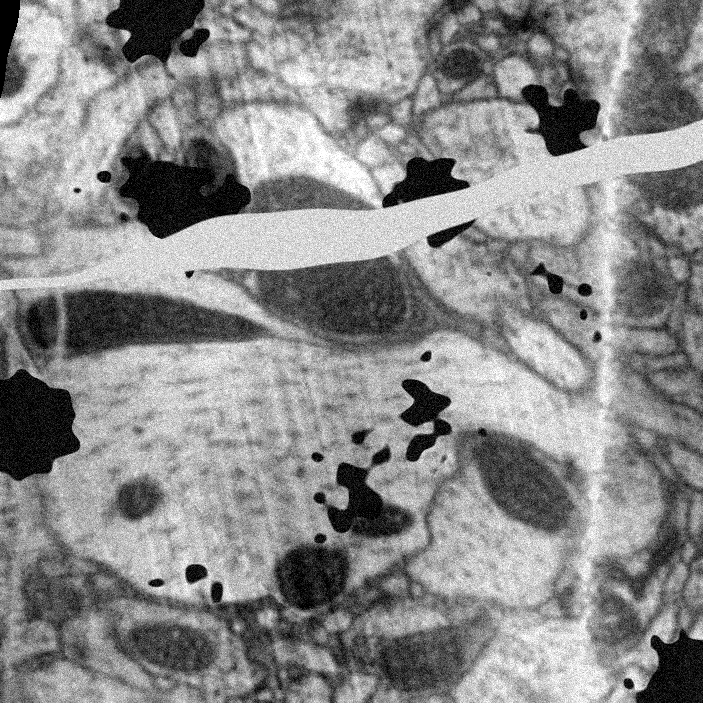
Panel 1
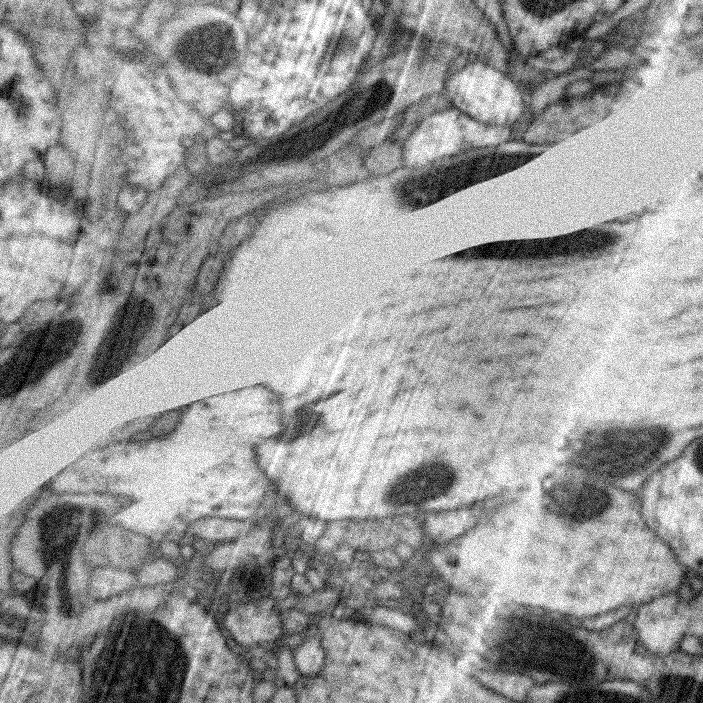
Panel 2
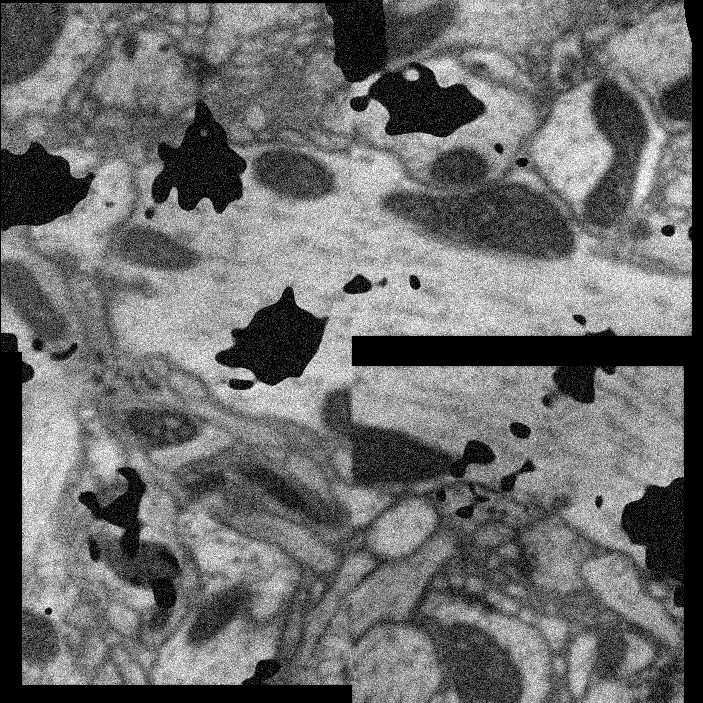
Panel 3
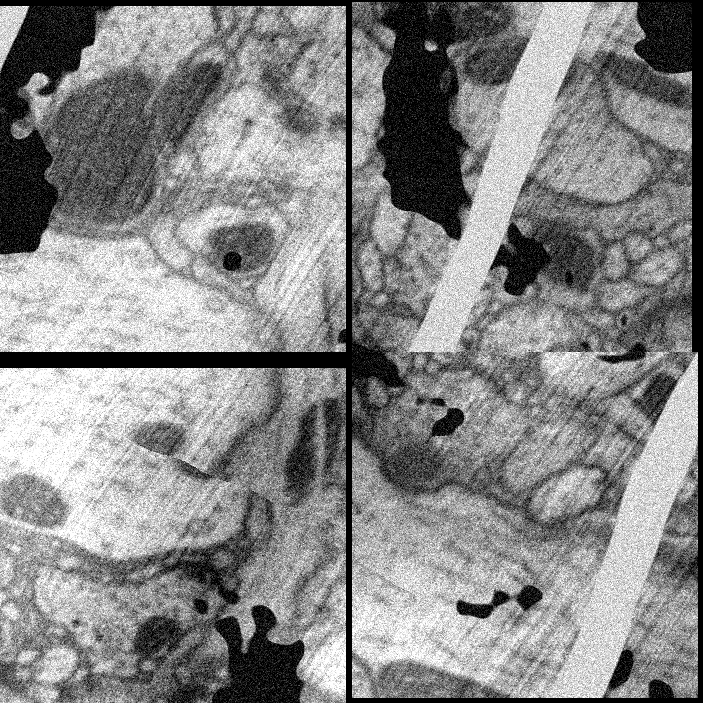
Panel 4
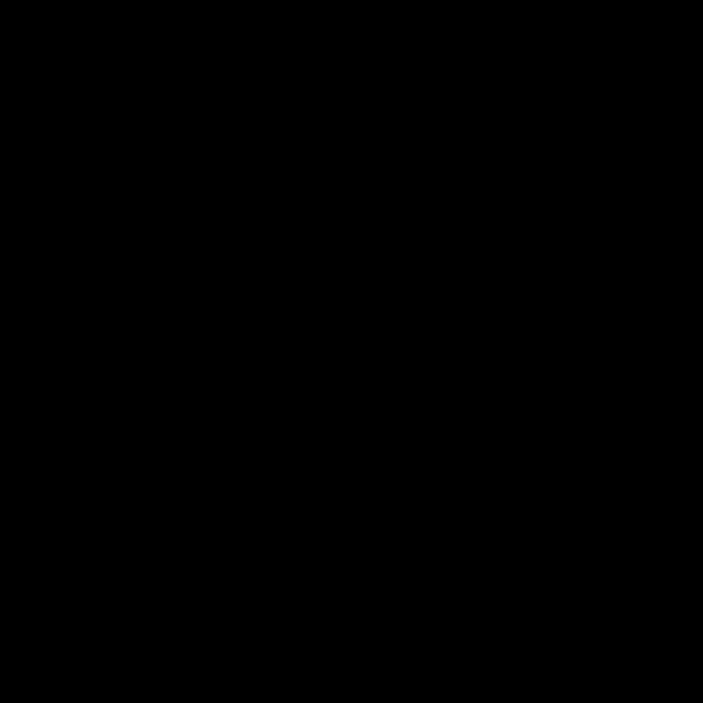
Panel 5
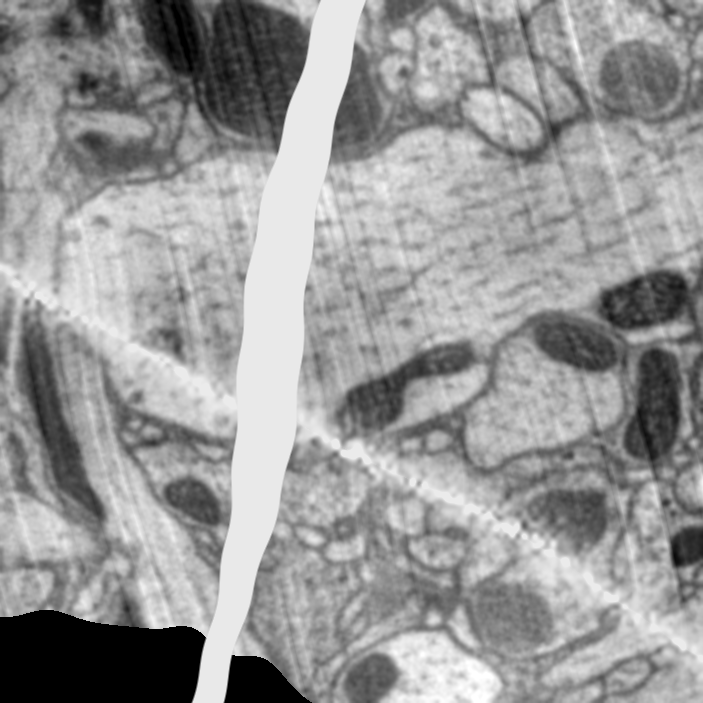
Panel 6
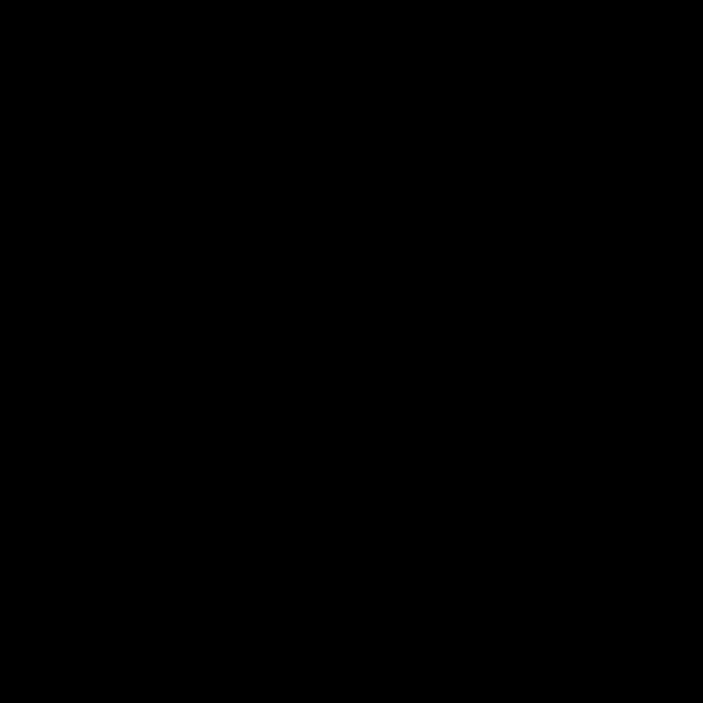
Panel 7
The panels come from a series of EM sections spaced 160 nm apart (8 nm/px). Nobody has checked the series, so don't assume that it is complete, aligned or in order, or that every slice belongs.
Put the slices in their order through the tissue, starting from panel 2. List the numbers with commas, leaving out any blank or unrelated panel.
2, 3, 4, 6, 1

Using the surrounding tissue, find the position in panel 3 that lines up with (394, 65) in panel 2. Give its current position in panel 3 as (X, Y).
(338, 549)

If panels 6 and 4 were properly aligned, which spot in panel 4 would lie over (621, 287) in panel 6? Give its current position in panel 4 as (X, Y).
(468, 688)

